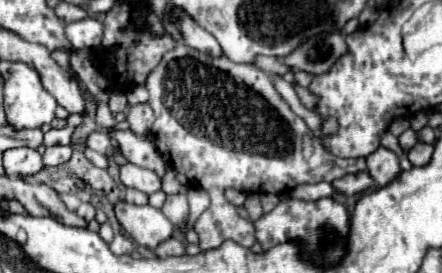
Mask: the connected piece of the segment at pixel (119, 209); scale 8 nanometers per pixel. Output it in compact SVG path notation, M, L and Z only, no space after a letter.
M118 202L114 206L114 212L124 232L140 246L154 250L160 242L168 240L174 234L174 226L170 224L170 220L162 214L162 210L150 204L134 206L128 202Z

